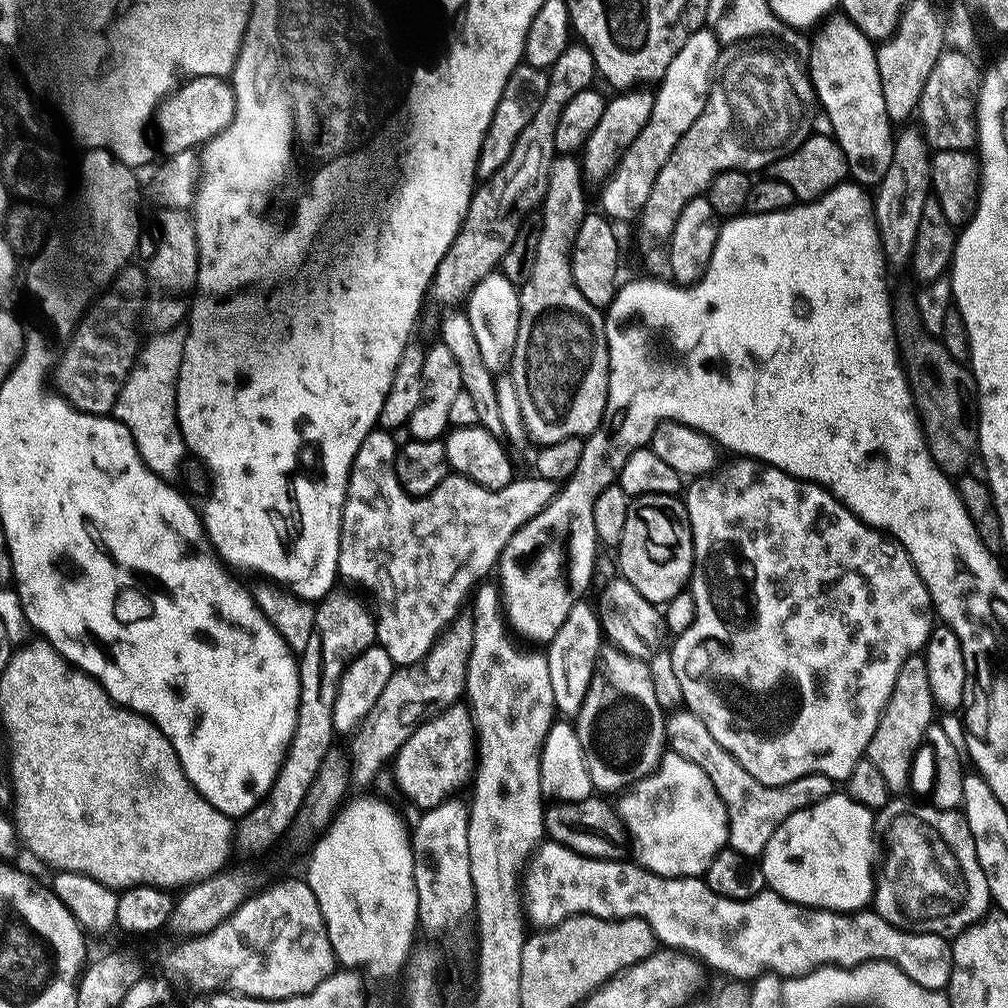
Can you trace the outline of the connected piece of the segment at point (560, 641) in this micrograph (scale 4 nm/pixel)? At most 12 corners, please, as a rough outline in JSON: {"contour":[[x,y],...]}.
{"contour":[[576,604],[546,644],[561,717],[582,710],[601,651],[595,607]]}

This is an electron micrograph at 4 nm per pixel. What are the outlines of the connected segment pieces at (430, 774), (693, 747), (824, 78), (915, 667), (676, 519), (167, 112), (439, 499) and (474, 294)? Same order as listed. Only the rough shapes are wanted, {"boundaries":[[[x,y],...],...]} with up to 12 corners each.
{"boundaries":[[[467,703],[430,718],[394,757],[399,795],[427,810],[474,776]],[[687,710],[664,721],[669,749],[702,766],[728,815],[727,847],[764,855],[798,810],[832,795],[810,774],[758,782]],[[843,14],[806,59],[849,177],[878,186],[896,136],[877,45]],[[924,657],[906,658],[866,759],[904,791],[934,722]],[[679,495],[626,510],[619,575],[663,606],[692,579],[694,546]],[[223,76],[185,80],[156,109],[168,156],[230,126],[236,95]],[[371,432],[339,575],[376,644],[418,662],[558,492],[450,474],[427,496]],[[502,272],[475,285],[466,311],[493,375],[511,367],[521,322]]]}

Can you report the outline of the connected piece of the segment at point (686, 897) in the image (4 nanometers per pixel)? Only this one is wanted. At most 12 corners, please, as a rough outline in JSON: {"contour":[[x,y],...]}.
{"contour":[[541,843],[526,916],[652,928],[725,977],[884,960],[947,989],[952,946],[875,910],[714,894]]}

